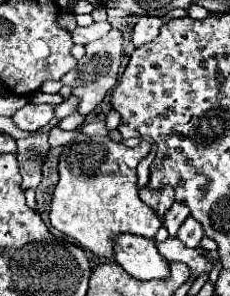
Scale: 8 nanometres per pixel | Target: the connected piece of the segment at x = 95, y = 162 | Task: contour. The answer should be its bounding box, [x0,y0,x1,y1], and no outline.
[49,134,163,260]

